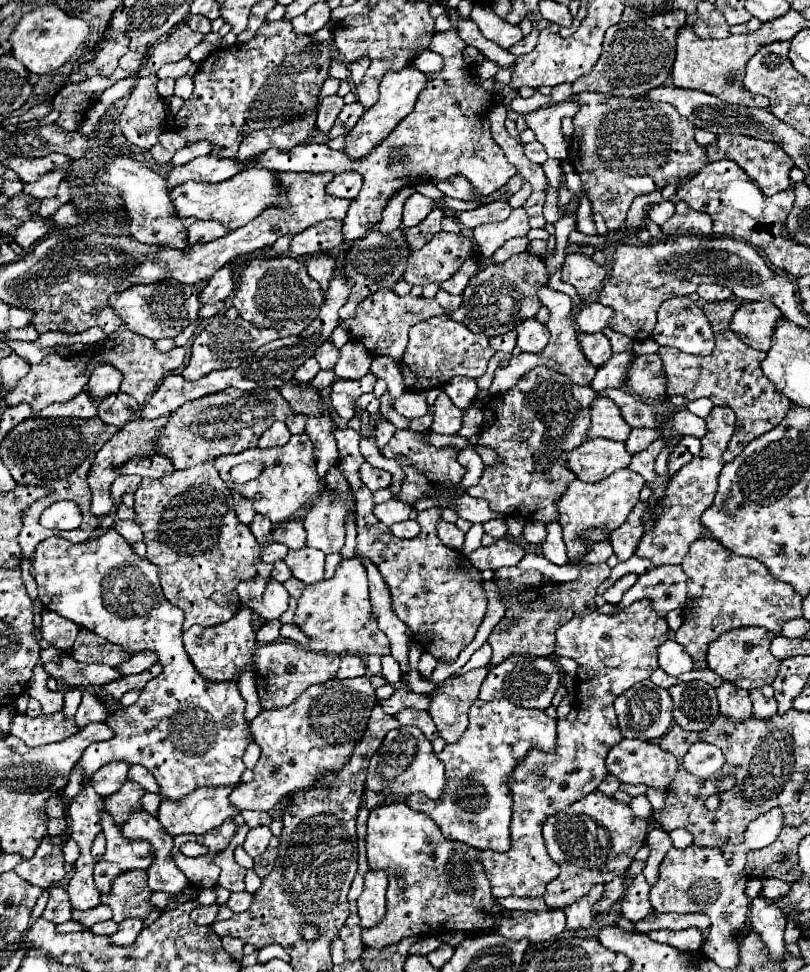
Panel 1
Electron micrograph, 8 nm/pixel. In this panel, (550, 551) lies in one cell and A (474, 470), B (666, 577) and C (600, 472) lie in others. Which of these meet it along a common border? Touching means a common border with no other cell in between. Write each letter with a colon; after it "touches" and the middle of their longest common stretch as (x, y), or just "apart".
A: apart
B: apart
C: apart

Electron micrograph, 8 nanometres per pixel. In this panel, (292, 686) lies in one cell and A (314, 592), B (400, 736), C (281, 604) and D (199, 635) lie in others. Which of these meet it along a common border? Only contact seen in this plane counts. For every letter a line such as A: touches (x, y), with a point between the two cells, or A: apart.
A: touches (324, 652)
B: apart
C: apart
D: touches (253, 656)

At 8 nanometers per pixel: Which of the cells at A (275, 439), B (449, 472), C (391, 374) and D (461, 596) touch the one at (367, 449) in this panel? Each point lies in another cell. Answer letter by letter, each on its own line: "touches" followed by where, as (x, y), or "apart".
A: apart
B: touches (385, 456)
C: apart
D: touches (359, 447)

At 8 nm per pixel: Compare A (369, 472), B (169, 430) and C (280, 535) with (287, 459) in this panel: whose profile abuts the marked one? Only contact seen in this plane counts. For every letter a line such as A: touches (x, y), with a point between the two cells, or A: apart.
A: apart
B: touches (234, 453)
C: touches (284, 522)

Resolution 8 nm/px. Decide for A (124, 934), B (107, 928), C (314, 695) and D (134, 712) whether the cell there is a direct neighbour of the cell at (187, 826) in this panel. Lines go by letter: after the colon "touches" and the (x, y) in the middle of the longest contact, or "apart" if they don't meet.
A: apart
B: apart
C: touches (229, 801)
D: touches (196, 789)

